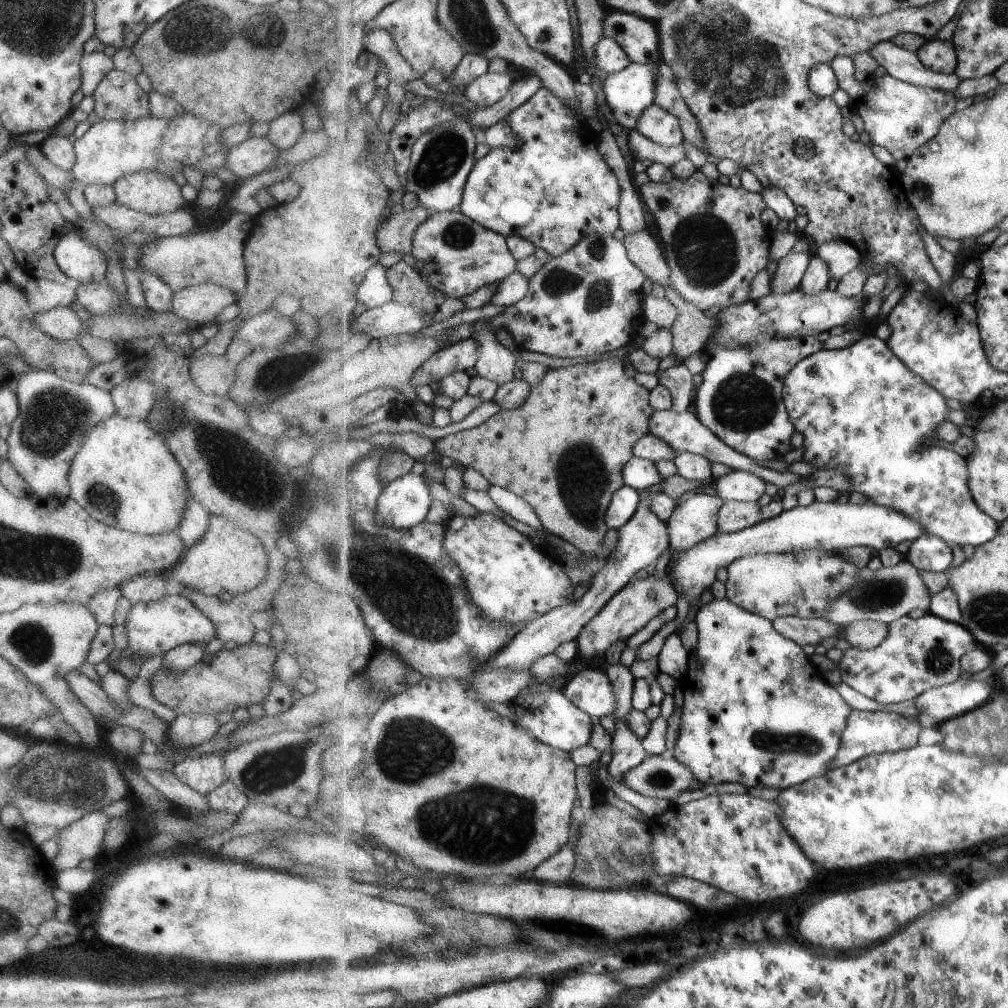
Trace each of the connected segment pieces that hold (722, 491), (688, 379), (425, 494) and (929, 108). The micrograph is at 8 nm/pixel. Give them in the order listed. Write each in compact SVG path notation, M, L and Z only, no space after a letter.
M733 471L718 479L715 489L724 501L758 502L766 494L768 482L758 474L748 471Z
M686 364L670 368L668 372L664 372L659 377L659 380L661 385L672 390L675 397L673 411L682 413L688 412L692 408L698 386L696 386L692 370Z
M410 472L387 485L380 496L380 508L376 520L394 528L414 528L428 518L435 490L426 484L423 475Z
M838 55L832 67L840 78L841 88L851 95L850 106L863 117L872 142L885 147L896 161L912 159L920 148L940 135L944 124L958 112L961 98L956 96L957 92L910 84L891 75L860 80L853 59Z

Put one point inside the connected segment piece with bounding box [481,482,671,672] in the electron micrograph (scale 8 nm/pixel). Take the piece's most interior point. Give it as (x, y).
(640, 543)

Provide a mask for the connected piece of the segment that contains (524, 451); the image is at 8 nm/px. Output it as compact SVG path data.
M620 354L618 357L614 356L610 359L594 363L549 369L544 382L532 388L532 394L528 396L524 406L520 406L520 408L515 410L502 409L481 426L437 440L435 442L436 451L444 457L452 458L456 463L462 464L467 469L474 468L474 470L482 472L492 482L492 485L508 488L508 490L512 490L512 492L522 496L522 498L526 498L536 508L536 512L538 512L540 519L544 522L544 526L548 528L550 533L575 545L580 551L588 552L588 554L590 552L598 552L598 550L604 548L604 538L606 538L606 534L610 530L608 522L606 522L608 508L610 508L612 500L615 500L615 495L626 485L624 470L631 463L632 458L635 457L636 444L643 440L644 436L648 436L651 433L650 422L654 418L654 412L656 412L654 406L652 406L651 395L652 391L648 390L646 386L638 384L635 378L628 376L626 362L624 362Z

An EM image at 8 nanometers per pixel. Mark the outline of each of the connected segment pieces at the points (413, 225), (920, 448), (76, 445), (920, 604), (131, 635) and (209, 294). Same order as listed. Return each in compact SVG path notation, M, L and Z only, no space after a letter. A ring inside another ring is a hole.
M422 204L416 210L405 209L401 214L387 215L378 235L378 244L383 253L412 254L414 251L412 243L416 232L435 214L434 210Z
M873 331L869 332L867 336L864 336L858 344L852 344L850 347L838 350L824 349L802 360L794 370L790 372L786 380L783 396L787 408L790 410L792 419L796 423L797 430L804 434L805 453L803 458L815 467L816 470L840 469L840 472L848 475L853 480L853 491L858 491L859 493L864 493L866 496L869 496L872 503L896 509L898 512L903 512L908 516L914 517L925 526L926 533L947 540L948 544L951 544L954 548L958 545L968 546L968 544L979 547L994 540L994 538L1001 534L1002 523L992 518L987 512L984 512L984 509L980 508L980 505L975 499L975 494L972 492L971 487L971 470L969 468L968 459L956 450L948 450L948 448L933 445L936 438L941 439L939 436L939 428L942 427L944 423L948 422L951 416L950 412L952 412L952 408L950 408L950 404L948 404L948 398L944 396L940 390L931 386L920 374L917 374L912 368L909 368L908 364L905 364L904 360L901 360L900 356L896 355L892 346L888 344L886 340L875 336Z
M36 369L9 379L9 384L18 398L20 414L6 436L7 459L32 487L35 497L66 500L70 492L70 462L84 444L88 428L116 413L110 391L100 390L85 381L64 380L52 371Z
M904 560L895 567L884 566L878 571L866 567L861 570L858 586L845 593L843 598L839 599L821 618L839 625L870 620L891 625L910 614L914 608L930 612L934 595L930 593L918 569L910 560Z
M184 594L164 598L155 602L133 603L130 614L126 616L126 636L128 645L126 652L135 665L140 666L150 658L165 654L184 644L208 644L216 635L216 626L212 620L199 610Z
M203 283L174 291L170 313L202 328L216 324L216 316L238 299L236 293L224 286Z

